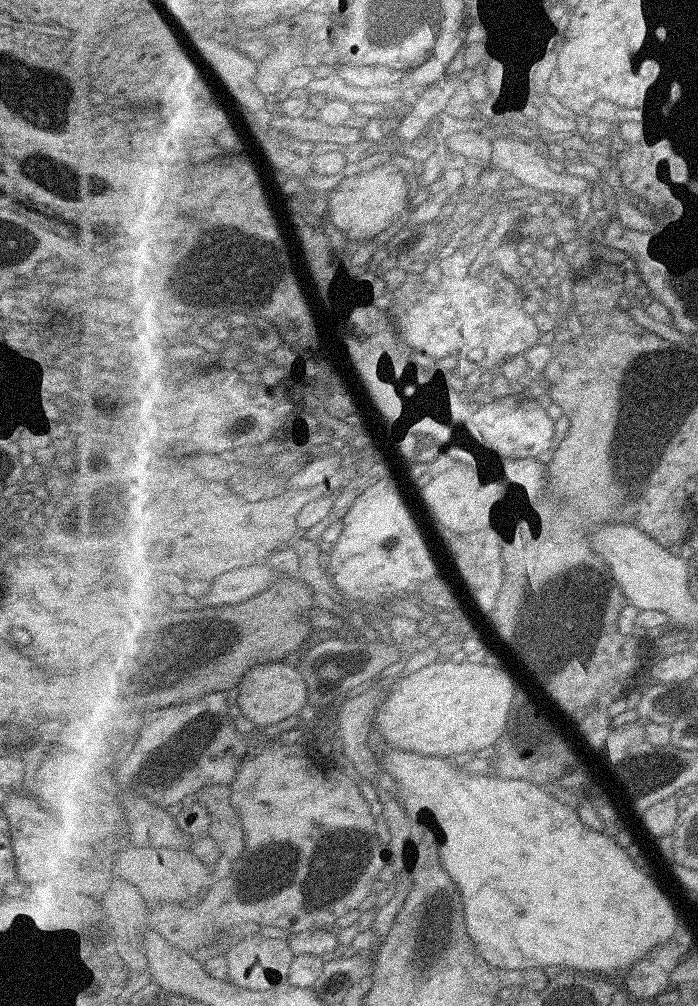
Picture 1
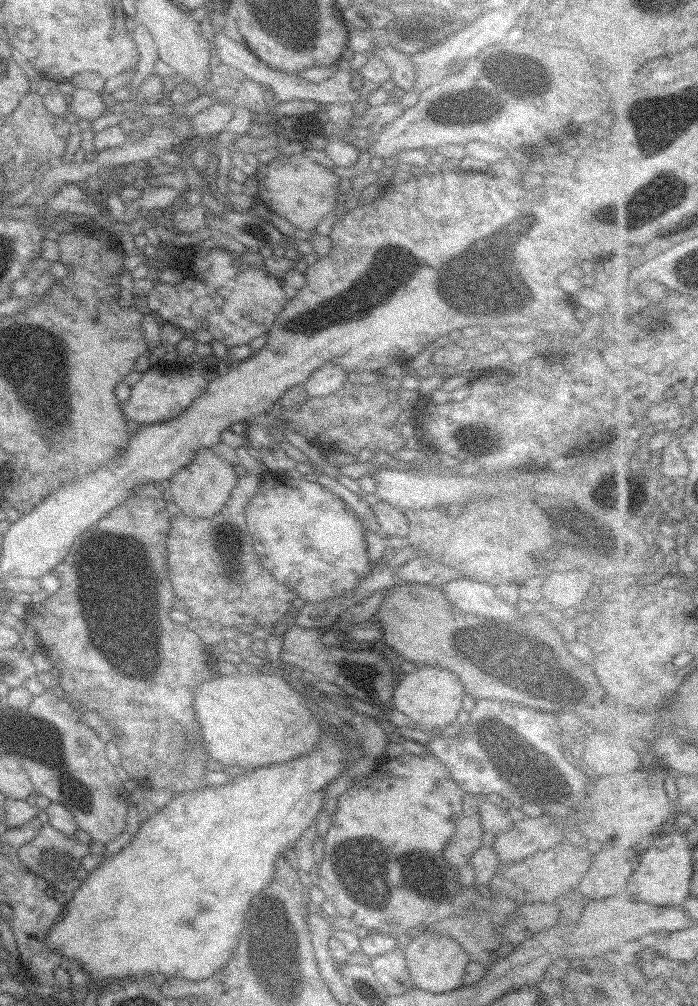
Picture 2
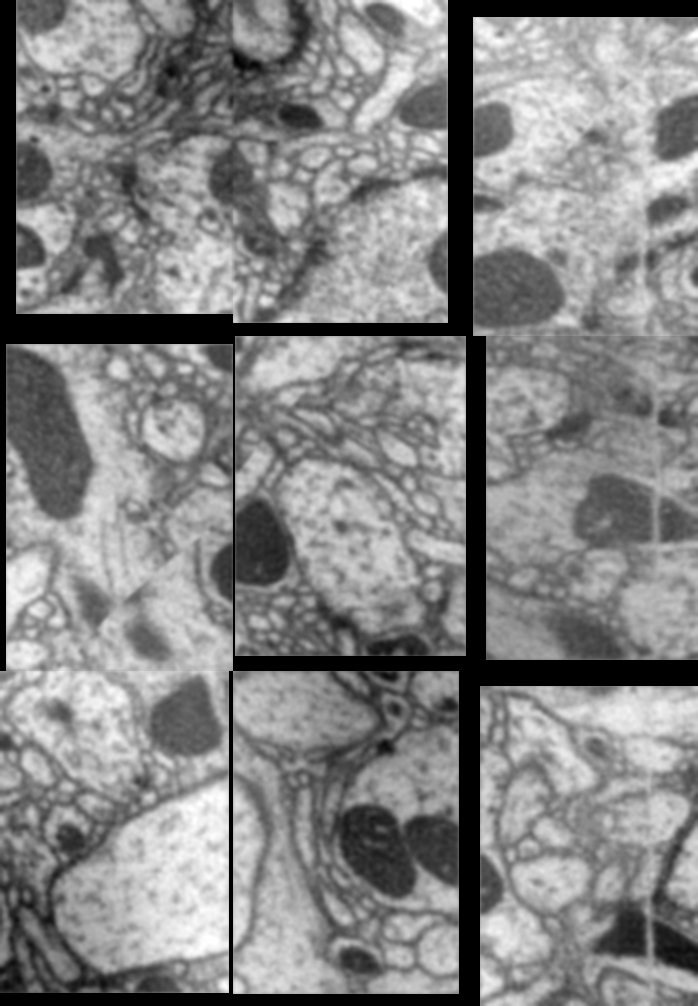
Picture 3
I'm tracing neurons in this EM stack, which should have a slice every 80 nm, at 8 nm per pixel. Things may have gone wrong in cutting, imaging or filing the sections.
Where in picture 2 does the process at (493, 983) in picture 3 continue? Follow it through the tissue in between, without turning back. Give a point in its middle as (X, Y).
(436, 964)

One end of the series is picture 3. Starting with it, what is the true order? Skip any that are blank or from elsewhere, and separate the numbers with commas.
3, 1, 2

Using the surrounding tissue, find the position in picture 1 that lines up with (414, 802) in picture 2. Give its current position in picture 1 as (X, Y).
(285, 796)

